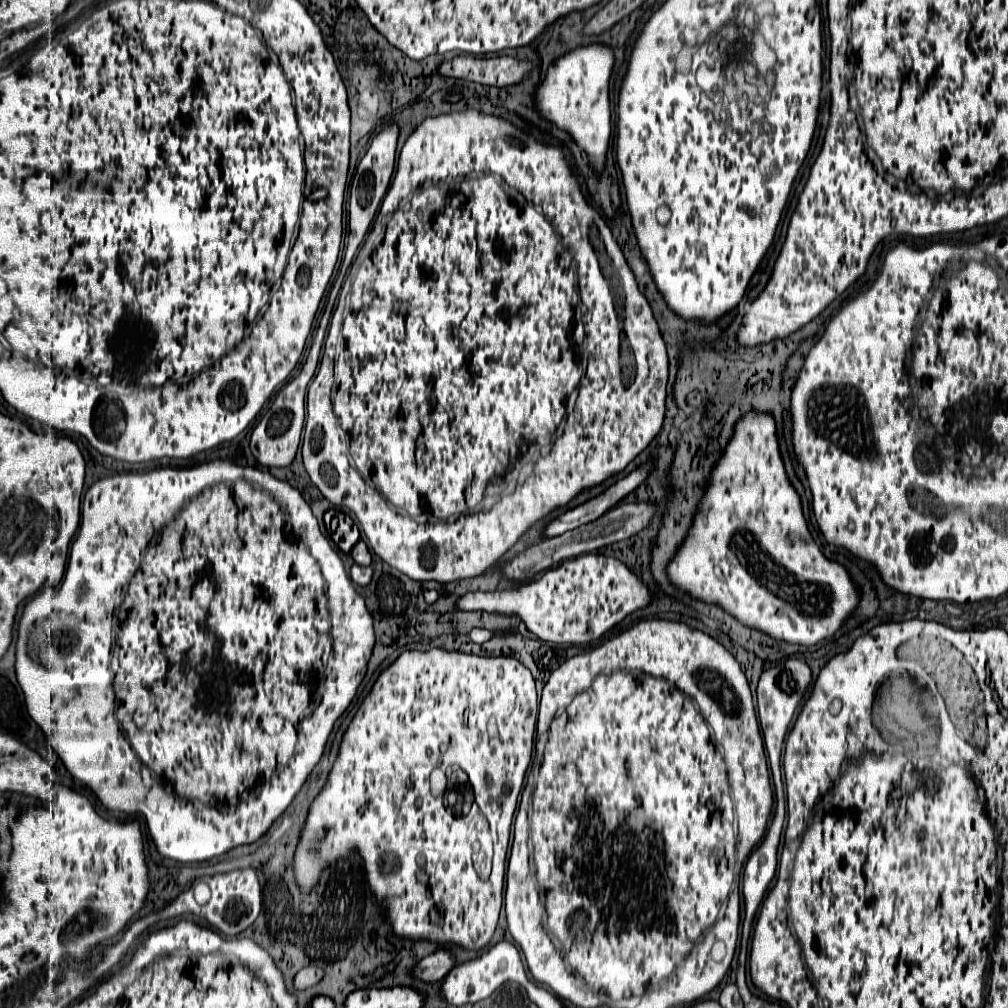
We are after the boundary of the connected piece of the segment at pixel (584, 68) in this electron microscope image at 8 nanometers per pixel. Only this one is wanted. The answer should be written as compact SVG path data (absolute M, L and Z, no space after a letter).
M604 45L578 47L576 51L558 59L546 73L544 83L538 87L536 105L542 117L558 129L570 133L578 147L588 153L588 163L594 171L602 171L606 149L610 143L610 97L608 81L612 71L612 51Z

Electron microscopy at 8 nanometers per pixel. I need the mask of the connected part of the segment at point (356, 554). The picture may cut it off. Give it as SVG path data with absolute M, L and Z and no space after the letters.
M359 540L358 543L354 545L354 549L352 549L352 557L354 557L356 564L361 566L369 566L370 561L372 561L372 553L368 551L366 543L362 540Z

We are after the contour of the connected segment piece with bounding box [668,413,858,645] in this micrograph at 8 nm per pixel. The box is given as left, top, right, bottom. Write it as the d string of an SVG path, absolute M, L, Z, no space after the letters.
M748 413L738 421L708 483L692 531L668 565L672 583L692 597L700 597L706 603L718 603L738 621L746 623L746 627L756 627L786 643L814 645L834 635L842 621L856 609L858 593L848 579L848 571L842 565L830 563L812 541L802 517L800 497L784 473L772 415Z

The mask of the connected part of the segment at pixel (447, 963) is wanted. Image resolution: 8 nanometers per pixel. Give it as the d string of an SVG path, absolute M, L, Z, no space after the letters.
M438 949L436 953L428 955L426 959L422 959L416 965L414 977L422 979L422 981L430 981L430 983L442 981L442 977L446 977L446 973L450 973L454 963L456 963L456 959L450 949Z

